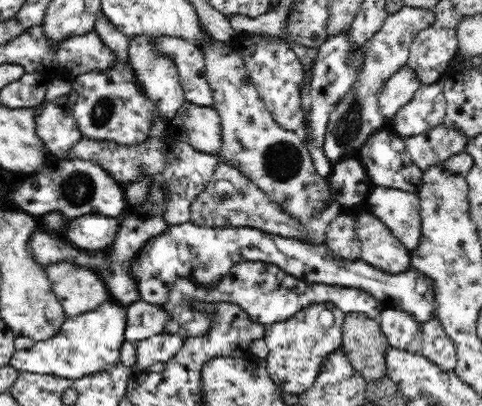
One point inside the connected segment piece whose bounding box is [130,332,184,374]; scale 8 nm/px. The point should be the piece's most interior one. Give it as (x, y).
(163, 347)

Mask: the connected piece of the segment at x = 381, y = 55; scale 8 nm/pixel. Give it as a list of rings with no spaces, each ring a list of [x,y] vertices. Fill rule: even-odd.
[[[404,6],[400,11],[389,14],[380,30],[368,40],[365,48],[364,64],[359,70],[353,87],[334,107],[324,136],[324,153],[332,164],[350,156],[357,156],[372,134],[386,128],[380,114],[378,96],[384,83],[396,74],[402,66],[407,66],[410,47],[416,35],[435,23],[436,13],[432,9],[411,8]]]

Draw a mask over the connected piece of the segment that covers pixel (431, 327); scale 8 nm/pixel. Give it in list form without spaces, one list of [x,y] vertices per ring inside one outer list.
[[[437,318],[420,323],[422,354],[442,370],[454,370],[457,364],[455,344]]]

